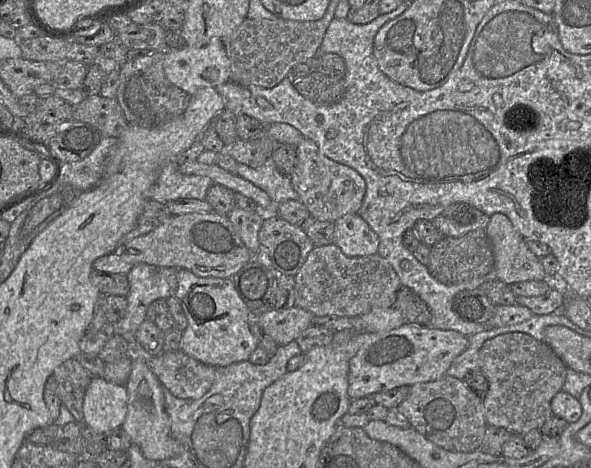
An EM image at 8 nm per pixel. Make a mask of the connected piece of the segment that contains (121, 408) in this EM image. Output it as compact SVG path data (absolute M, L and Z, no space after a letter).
M92 377L83 402L83 424L97 433L121 428L127 414L126 386Z

